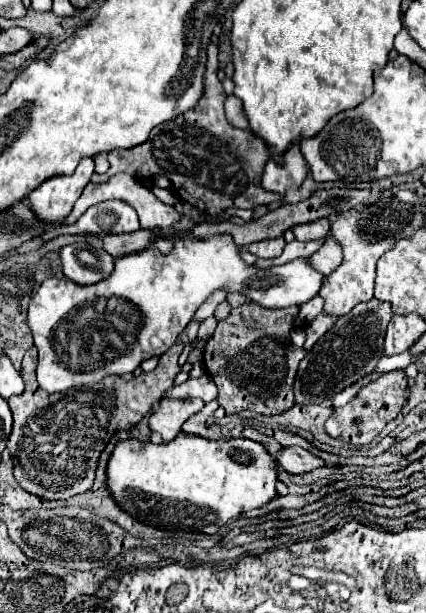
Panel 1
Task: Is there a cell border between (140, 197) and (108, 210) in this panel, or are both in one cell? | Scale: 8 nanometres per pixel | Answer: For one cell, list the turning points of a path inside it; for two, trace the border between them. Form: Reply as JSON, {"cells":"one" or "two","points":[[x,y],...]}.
{"cells":"two","points":[[75,224],[89,207],[98,205],[103,201],[120,199],[126,201],[135,209],[136,214],[140,218],[140,226],[142,228]]}

